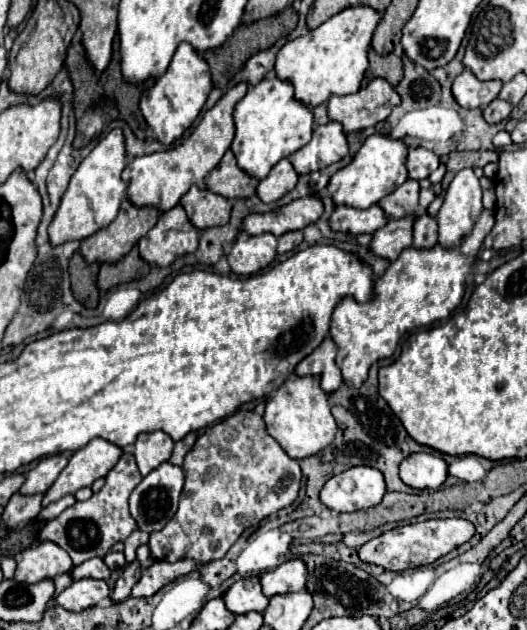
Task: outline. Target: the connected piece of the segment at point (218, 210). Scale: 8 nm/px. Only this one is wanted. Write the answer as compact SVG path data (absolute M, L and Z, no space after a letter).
M192 186L182 198L180 204L184 206L190 222L198 228L210 228L210 226L222 226L230 220L232 212L232 200L214 194L210 190L200 190L198 186Z

